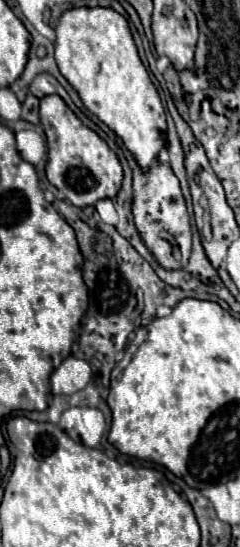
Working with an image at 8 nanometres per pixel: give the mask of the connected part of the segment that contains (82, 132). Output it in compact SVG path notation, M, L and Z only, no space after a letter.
M47 95L47 99L43 99L39 105L39 117L47 135L49 159L45 173L49 183L63 191L63 195L77 207L95 205L99 199L115 197L121 187L123 169L107 143L97 133L87 129L59 95Z

